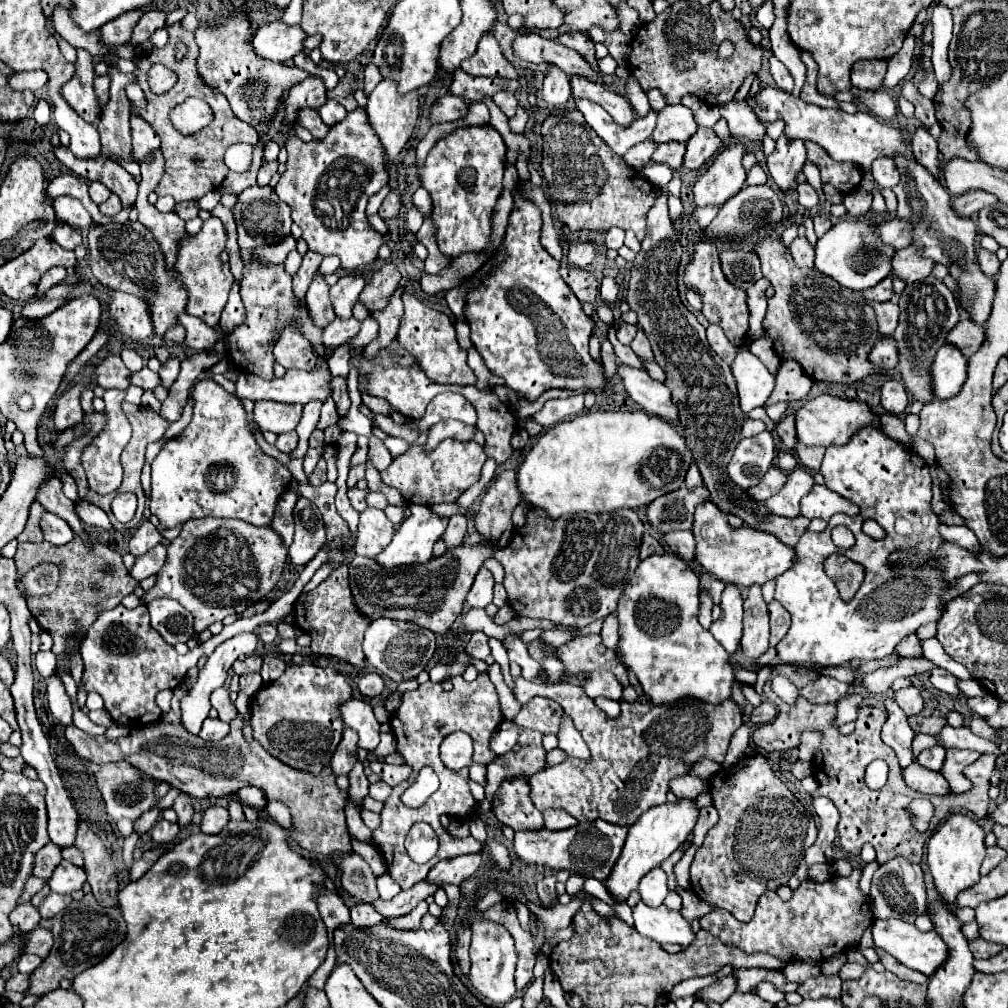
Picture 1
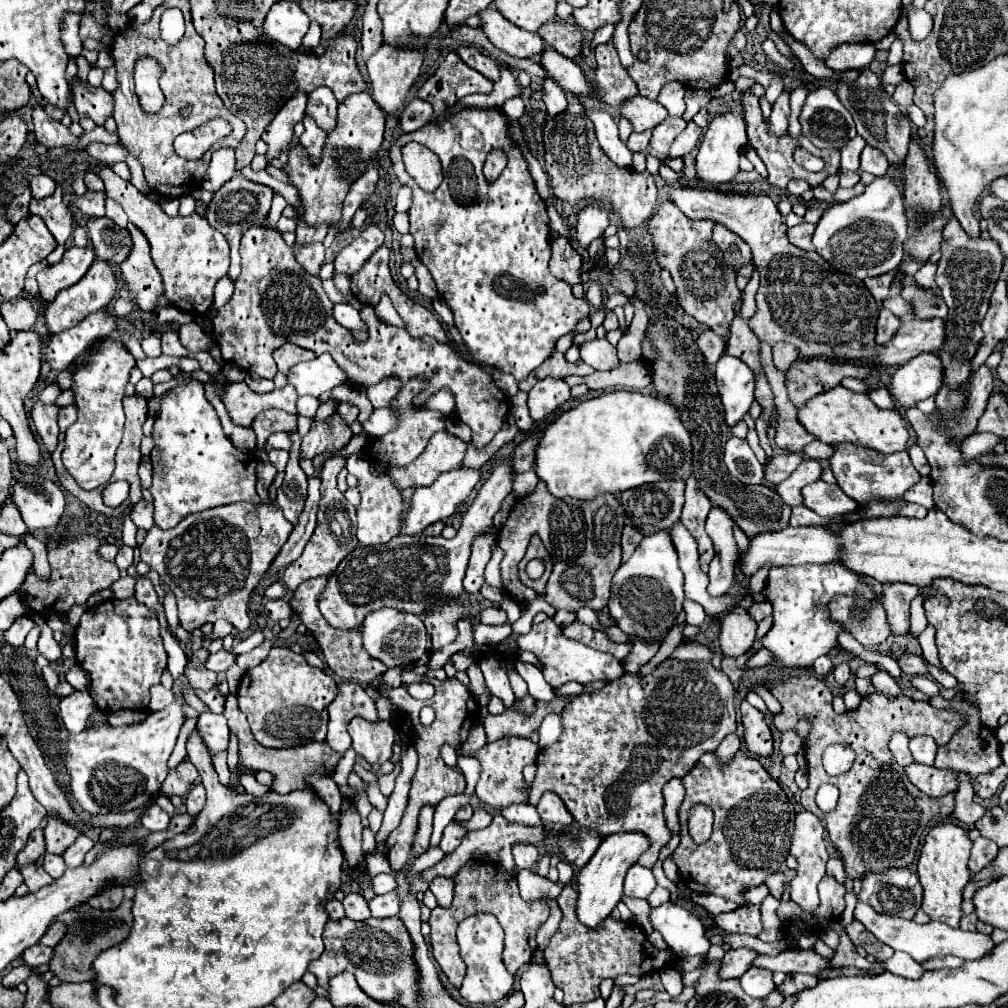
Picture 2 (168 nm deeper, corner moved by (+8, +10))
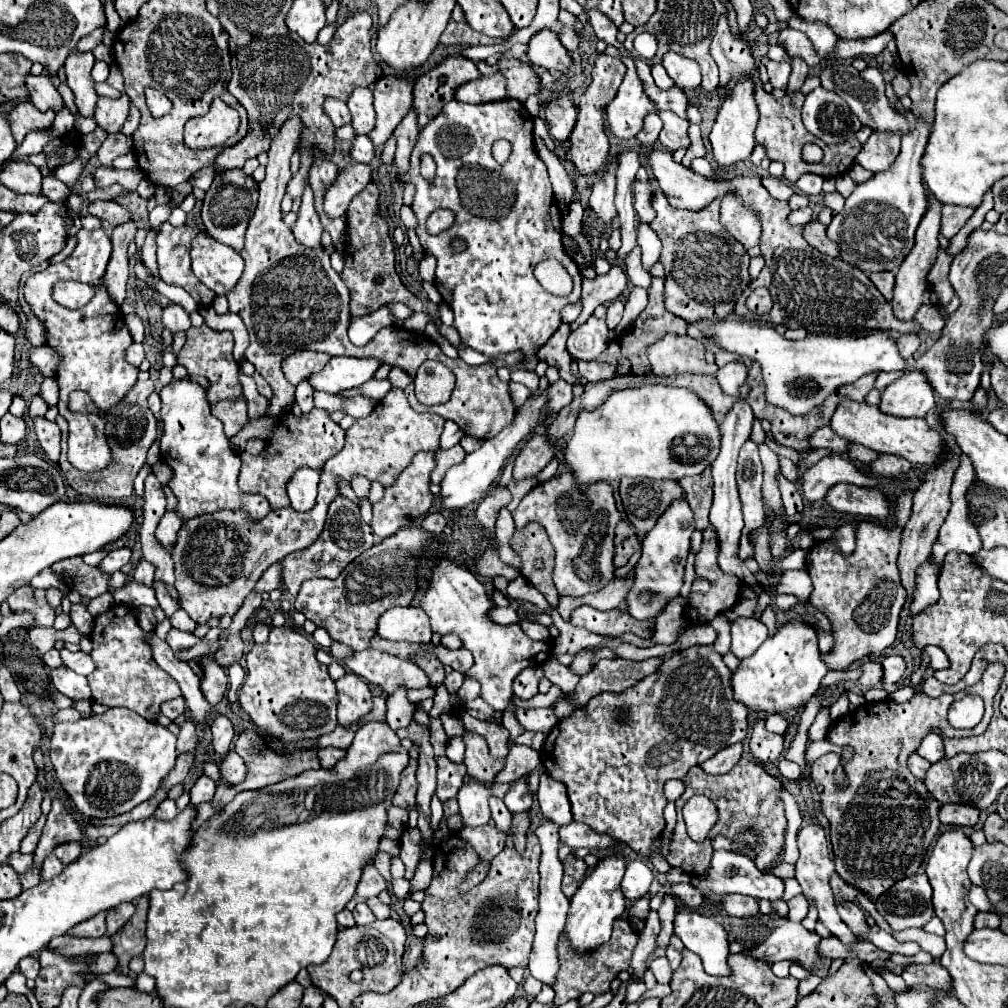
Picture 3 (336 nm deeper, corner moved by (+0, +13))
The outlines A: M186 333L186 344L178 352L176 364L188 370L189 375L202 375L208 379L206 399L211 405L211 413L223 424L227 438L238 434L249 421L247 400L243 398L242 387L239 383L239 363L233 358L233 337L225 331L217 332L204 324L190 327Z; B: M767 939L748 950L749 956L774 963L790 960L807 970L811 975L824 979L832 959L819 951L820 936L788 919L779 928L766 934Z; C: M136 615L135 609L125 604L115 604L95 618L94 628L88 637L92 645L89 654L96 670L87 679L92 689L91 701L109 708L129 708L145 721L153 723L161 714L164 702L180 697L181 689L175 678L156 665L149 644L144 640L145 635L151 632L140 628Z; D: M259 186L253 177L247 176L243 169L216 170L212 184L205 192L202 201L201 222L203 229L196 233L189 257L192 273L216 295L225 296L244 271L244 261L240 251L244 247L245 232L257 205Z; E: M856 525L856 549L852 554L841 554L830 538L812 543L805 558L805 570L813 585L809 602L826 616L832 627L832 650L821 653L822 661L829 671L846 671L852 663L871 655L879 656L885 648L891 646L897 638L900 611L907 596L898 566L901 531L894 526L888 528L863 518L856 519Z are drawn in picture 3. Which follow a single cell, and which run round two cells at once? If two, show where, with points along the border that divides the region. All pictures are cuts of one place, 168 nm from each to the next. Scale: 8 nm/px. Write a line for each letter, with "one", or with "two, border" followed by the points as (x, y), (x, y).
A: two, border (242, 397), (240, 396), (236, 400), (225, 398), (211, 405)
B: one
C: one
D: two, border (202, 230), (216, 240), (229, 245), (238, 253)
E: one

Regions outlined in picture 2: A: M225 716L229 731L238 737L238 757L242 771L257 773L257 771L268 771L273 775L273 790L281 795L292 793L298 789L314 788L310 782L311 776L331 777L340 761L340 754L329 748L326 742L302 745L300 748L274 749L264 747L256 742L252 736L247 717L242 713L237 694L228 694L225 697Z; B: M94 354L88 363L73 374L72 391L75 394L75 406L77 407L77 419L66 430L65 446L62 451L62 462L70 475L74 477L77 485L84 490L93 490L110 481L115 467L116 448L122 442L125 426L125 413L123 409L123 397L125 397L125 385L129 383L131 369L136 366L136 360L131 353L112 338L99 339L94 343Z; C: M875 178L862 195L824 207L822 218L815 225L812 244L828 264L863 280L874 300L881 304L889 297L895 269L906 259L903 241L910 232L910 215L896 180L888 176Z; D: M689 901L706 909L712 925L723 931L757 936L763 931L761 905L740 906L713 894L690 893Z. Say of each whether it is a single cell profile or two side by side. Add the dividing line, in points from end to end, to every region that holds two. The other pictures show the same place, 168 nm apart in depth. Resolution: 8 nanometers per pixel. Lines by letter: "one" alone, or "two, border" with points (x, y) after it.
A: one
B: one
C: two, border (894, 273), (890, 271), (862, 279)
D: two, border (741, 906), (725, 912), (710, 917)

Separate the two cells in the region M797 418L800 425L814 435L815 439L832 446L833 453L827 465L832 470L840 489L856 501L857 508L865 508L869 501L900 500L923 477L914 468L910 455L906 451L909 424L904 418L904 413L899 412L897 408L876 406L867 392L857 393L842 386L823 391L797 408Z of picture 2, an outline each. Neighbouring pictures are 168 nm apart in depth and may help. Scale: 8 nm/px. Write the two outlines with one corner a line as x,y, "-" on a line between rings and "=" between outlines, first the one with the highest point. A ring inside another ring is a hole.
837,386
814,395
797,408
800,425
827,445
851,443
876,449
880,453
897,453
905,451
909,438
909,424
904,413
897,408
881,408
875,405
870,396
857,393
851,389
=
837,443
831,446
833,453
827,465
832,470
840,489
856,501
857,508
865,508
869,501
900,500
923,477
914,468
906,450
886,454
851,443

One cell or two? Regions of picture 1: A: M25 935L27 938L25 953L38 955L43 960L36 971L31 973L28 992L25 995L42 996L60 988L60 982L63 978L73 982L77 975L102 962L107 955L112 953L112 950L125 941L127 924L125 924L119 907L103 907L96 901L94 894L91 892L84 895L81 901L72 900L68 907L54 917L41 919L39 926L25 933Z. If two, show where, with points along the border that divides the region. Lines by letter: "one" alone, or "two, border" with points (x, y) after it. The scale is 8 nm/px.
A: two, border (38, 926), (46, 927), (51, 932), (53, 938), (51, 949), (43, 960)

